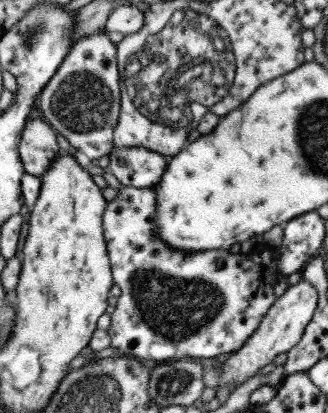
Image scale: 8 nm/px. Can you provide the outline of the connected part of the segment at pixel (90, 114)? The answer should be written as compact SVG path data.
M106 33L89 34L69 47L52 78L36 97L35 107L44 121L68 141L76 152L96 162L112 149L112 131L120 112L121 71L117 67L115 45Z

